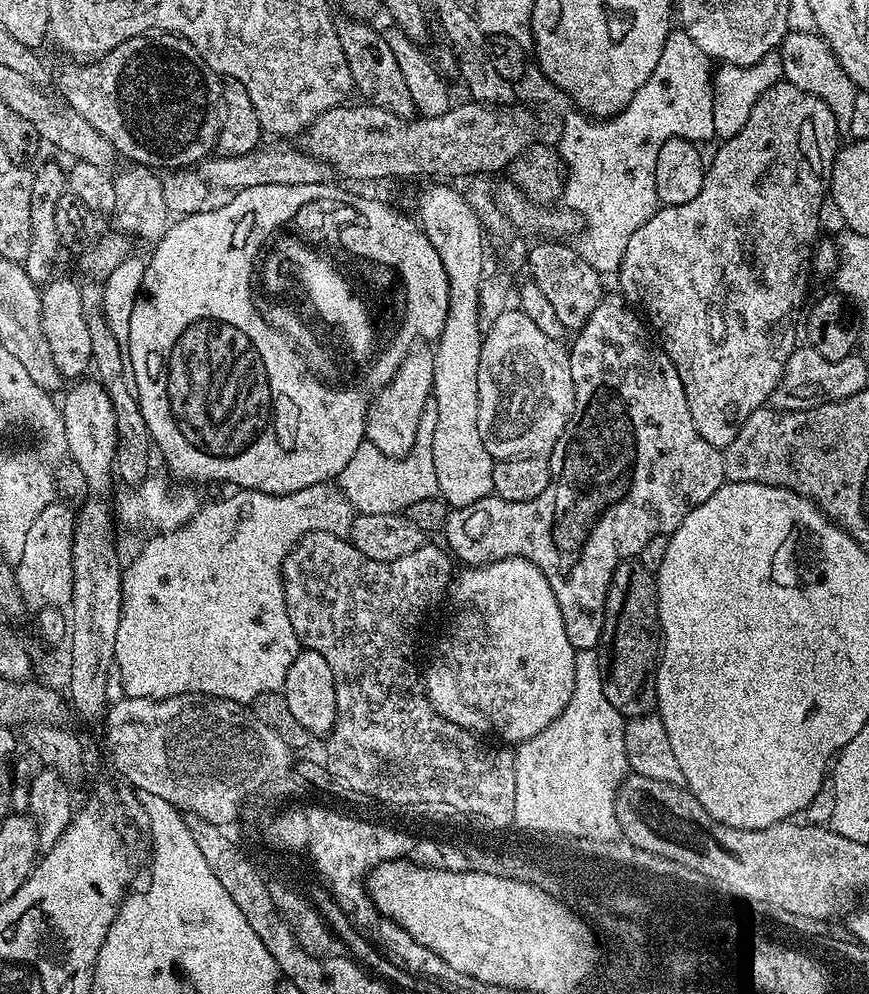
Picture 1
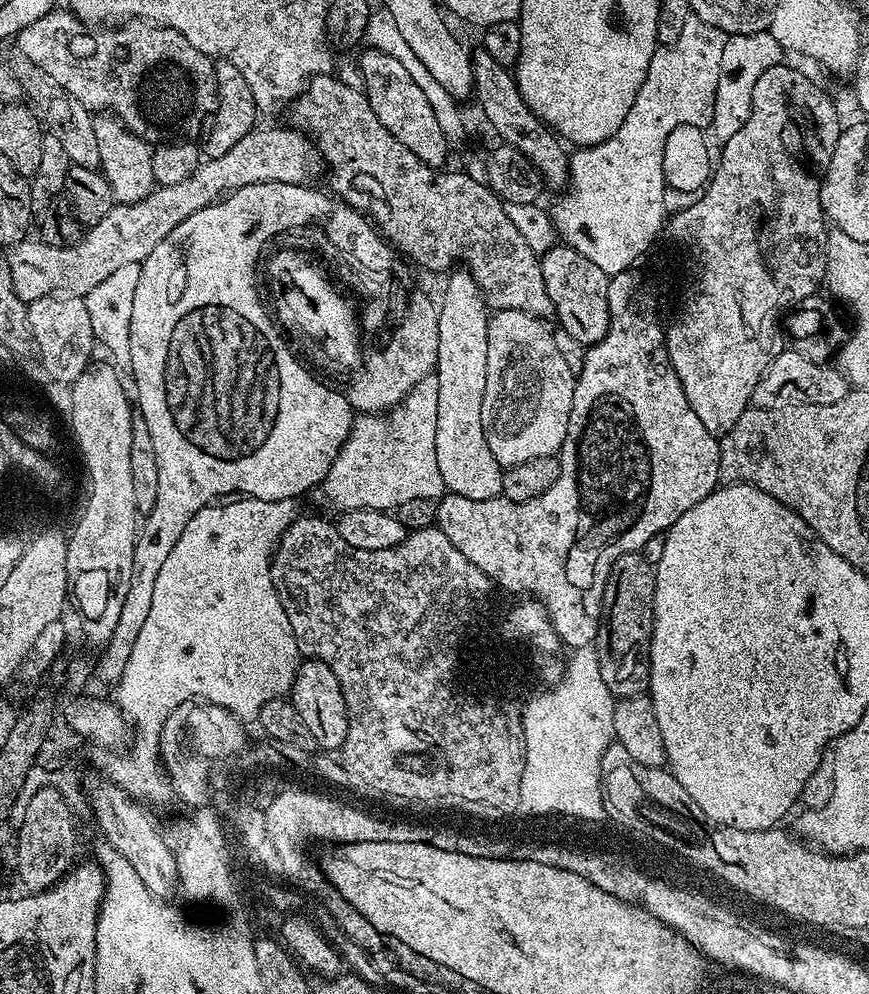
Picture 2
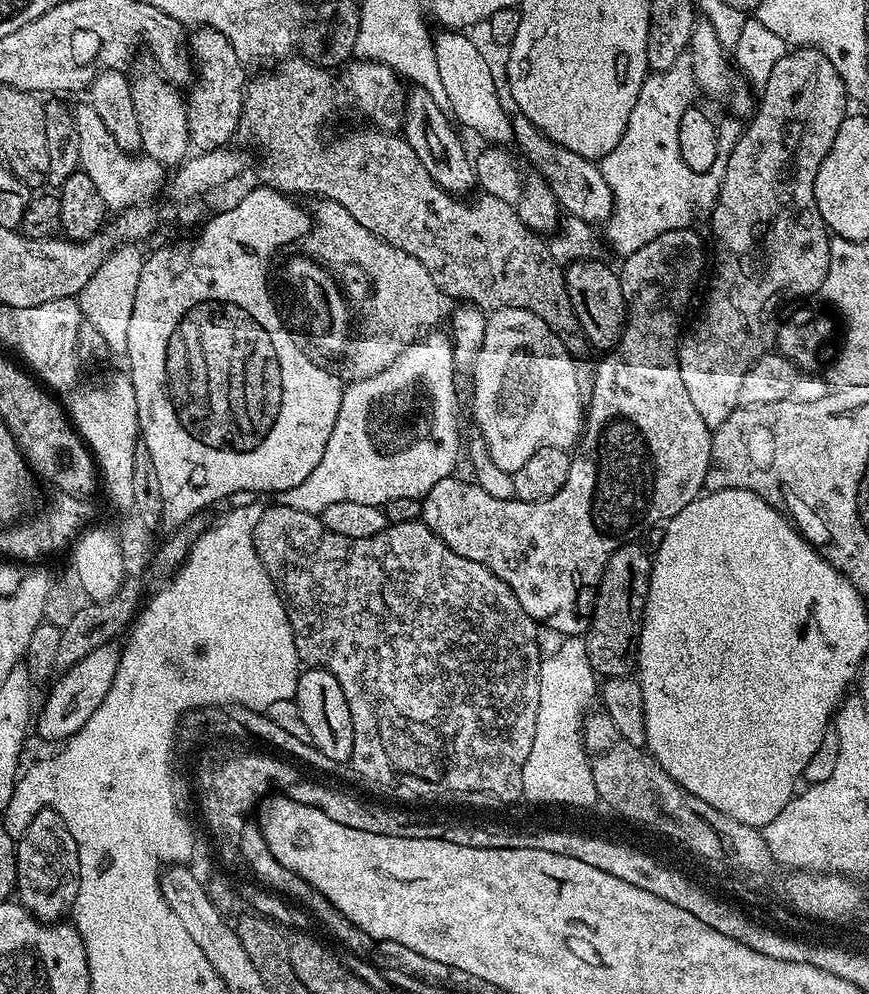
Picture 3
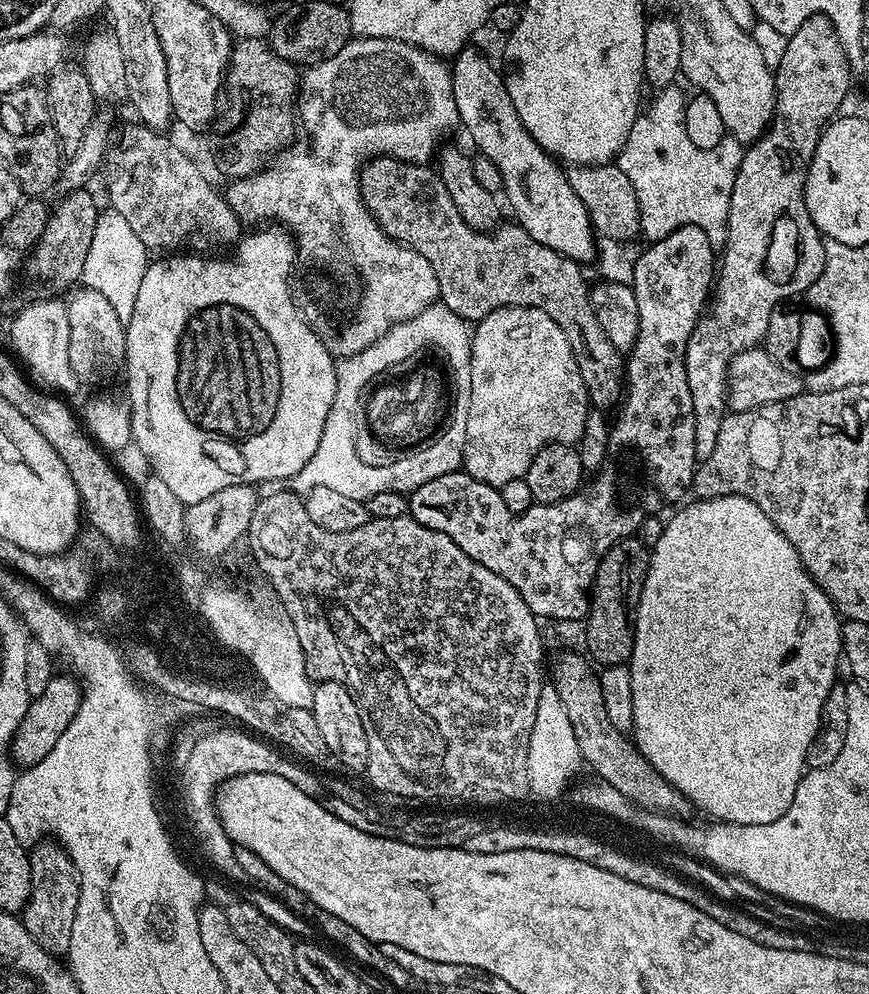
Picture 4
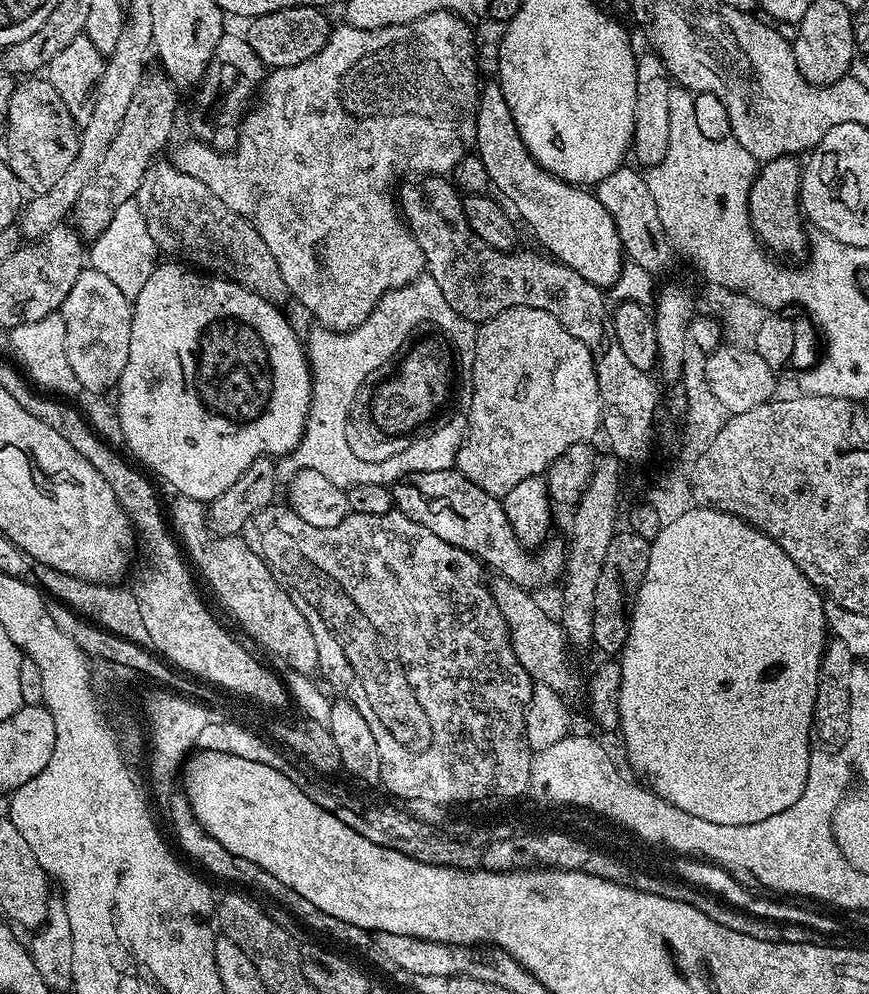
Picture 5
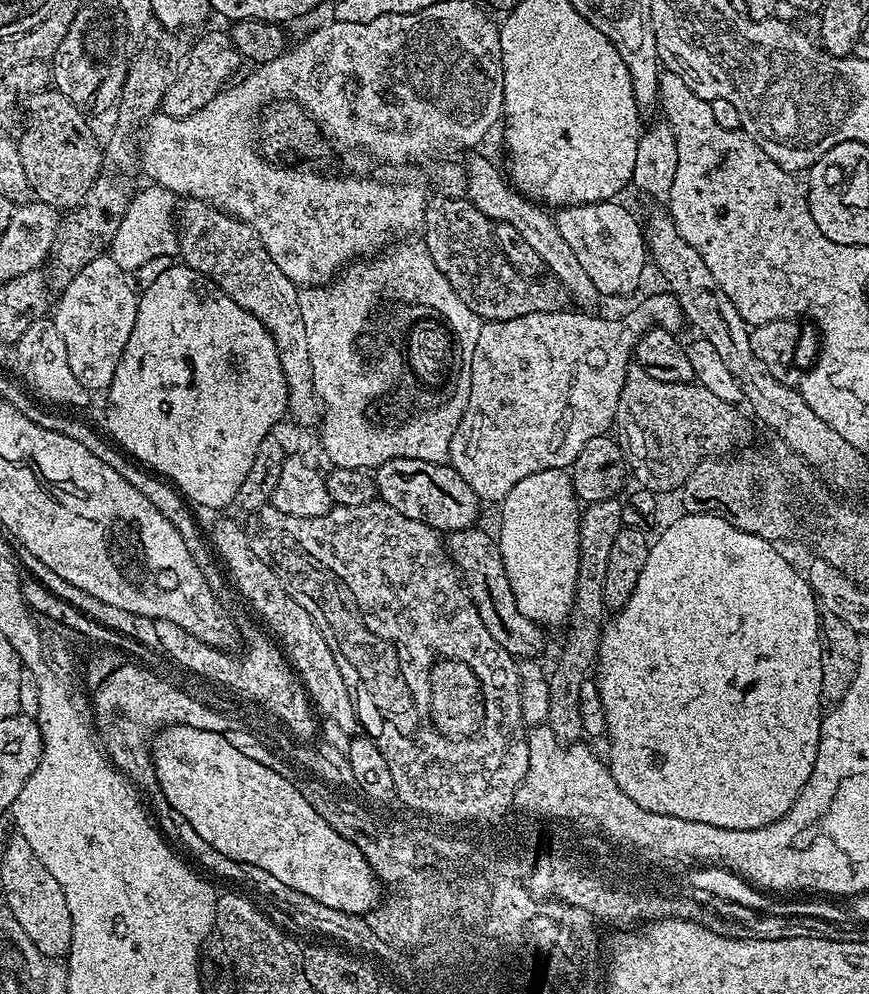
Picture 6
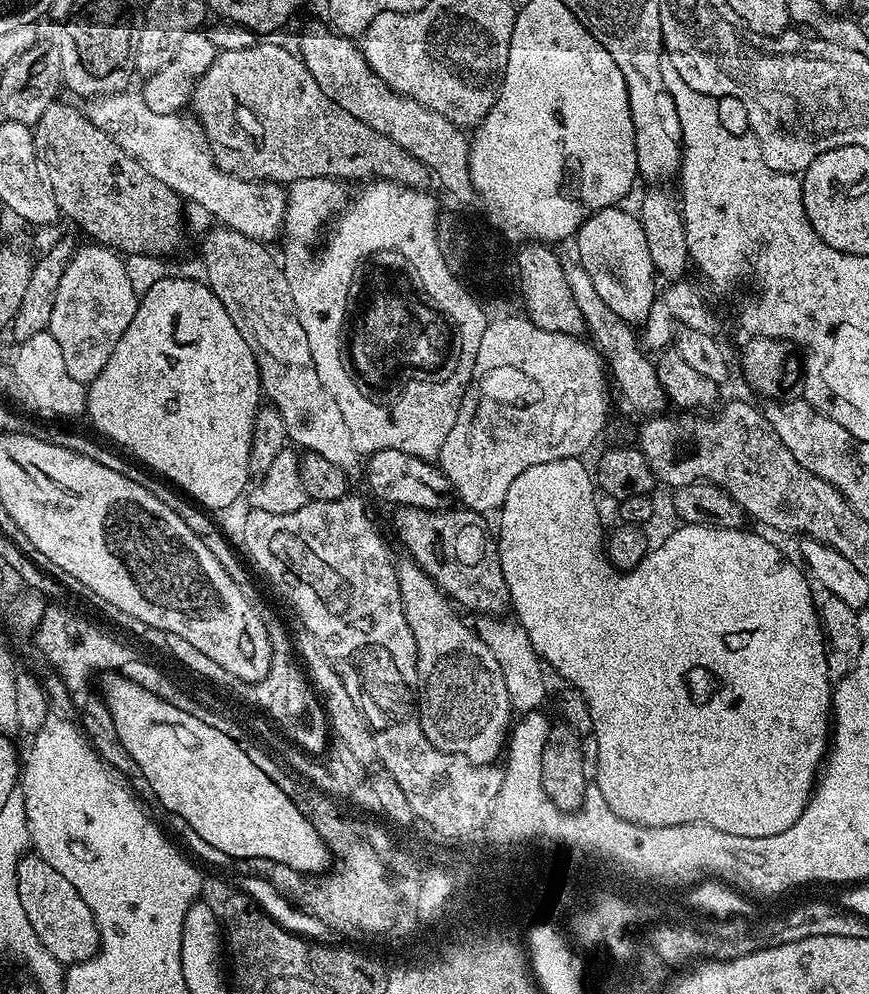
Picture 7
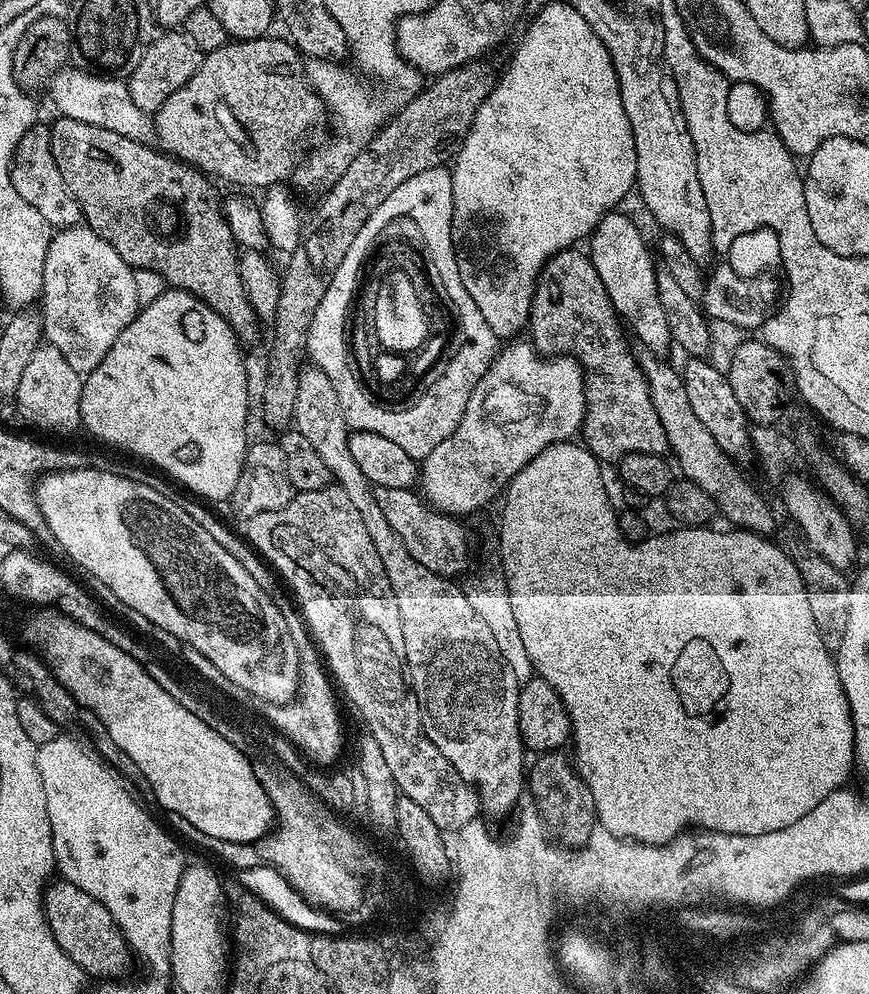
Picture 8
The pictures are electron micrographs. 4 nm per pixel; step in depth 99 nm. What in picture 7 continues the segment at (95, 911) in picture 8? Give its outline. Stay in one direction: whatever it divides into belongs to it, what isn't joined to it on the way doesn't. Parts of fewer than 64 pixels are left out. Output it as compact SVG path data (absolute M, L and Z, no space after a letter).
M24 855L16 871L18 882L18 898L22 898L22 910L26 910L26 918L30 918L30 926L34 926L34 934L38 934L38 942L58 958L65 966L83 964L100 948L100 931L96 925L94 914L86 902L82 902L82 894L50 866L40 856Z

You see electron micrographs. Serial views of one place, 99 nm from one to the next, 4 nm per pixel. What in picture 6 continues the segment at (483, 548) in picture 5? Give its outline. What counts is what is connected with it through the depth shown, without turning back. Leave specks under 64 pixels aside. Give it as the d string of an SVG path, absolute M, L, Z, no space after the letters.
M390 458L375 469L376 494L380 501L414 522L422 522L436 529L441 534L461 532L464 528L477 523L476 515L482 508L482 501L476 497L474 490L447 463L435 464L422 462L418 458Z

